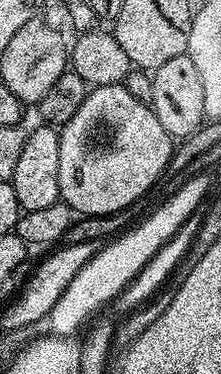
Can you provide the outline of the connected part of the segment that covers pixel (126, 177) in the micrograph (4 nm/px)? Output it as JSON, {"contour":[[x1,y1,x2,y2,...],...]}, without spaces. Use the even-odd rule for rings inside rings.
{"contour":[[124,83,108,84,98,88,90,87,79,110,71,114,59,131,59,190,61,200,73,207,81,216,106,216,122,212,124,208,136,205,136,200,156,185,166,175,175,151,175,140,163,130,159,118,155,118,150,105,139,102,131,95]]}

